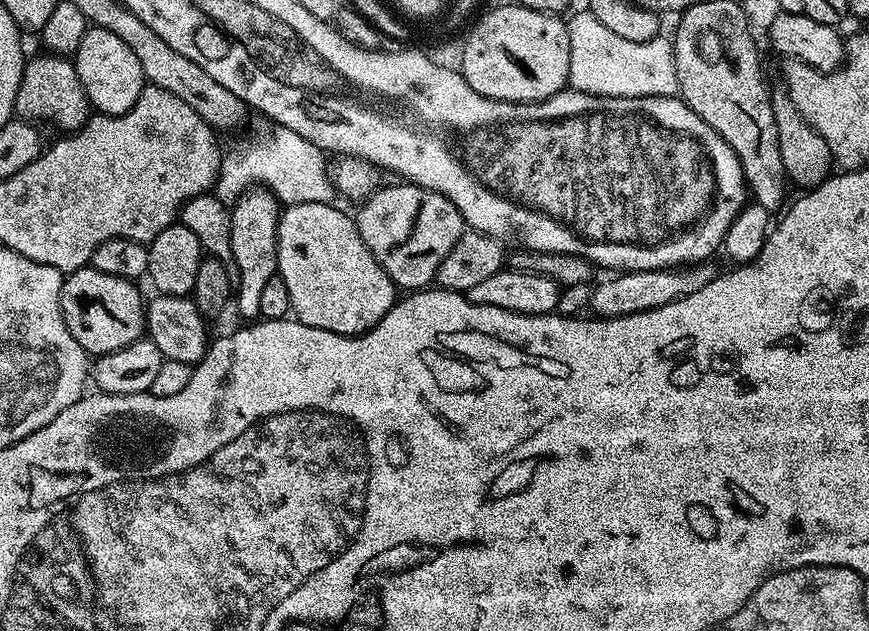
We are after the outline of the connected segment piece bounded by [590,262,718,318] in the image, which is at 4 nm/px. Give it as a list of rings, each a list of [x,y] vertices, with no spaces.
[[[712,262],[689,264],[678,268],[659,268],[658,270],[638,270],[613,275],[613,280],[604,280],[592,289],[591,311],[597,317],[625,316],[642,310],[654,310],[658,306],[666,306],[678,298],[694,294],[694,290],[702,290],[706,282],[718,275],[718,268]]]

